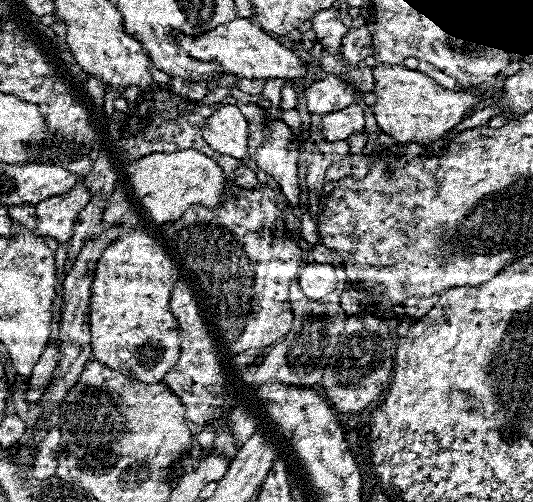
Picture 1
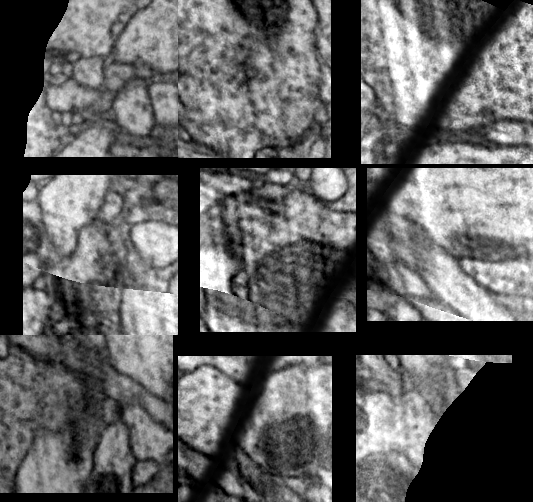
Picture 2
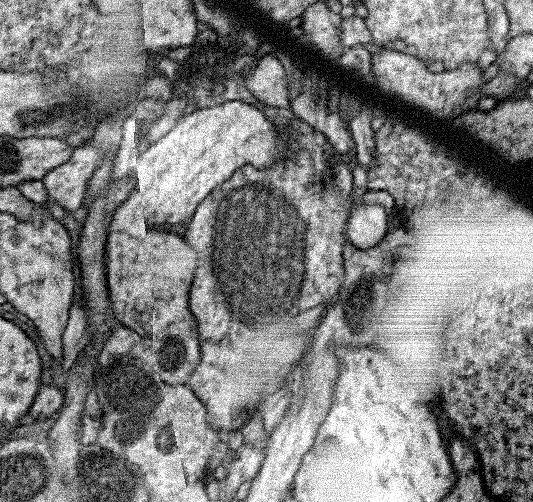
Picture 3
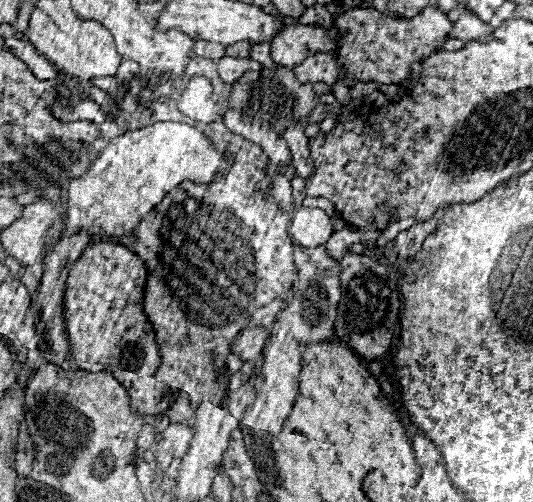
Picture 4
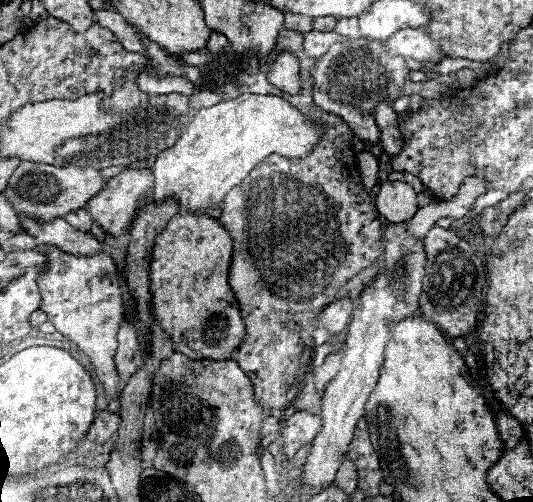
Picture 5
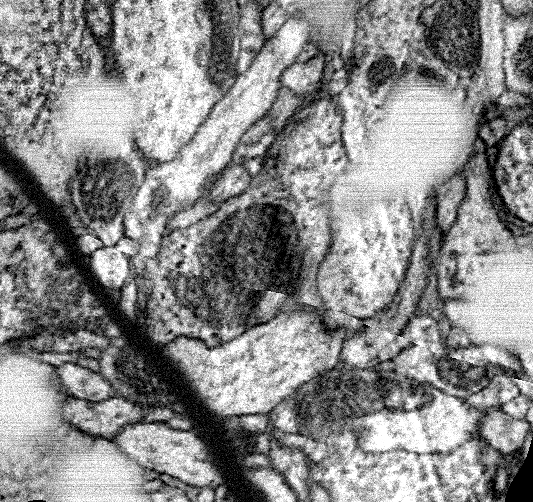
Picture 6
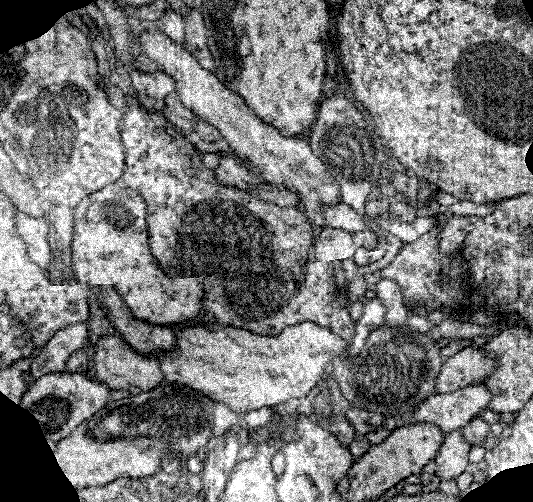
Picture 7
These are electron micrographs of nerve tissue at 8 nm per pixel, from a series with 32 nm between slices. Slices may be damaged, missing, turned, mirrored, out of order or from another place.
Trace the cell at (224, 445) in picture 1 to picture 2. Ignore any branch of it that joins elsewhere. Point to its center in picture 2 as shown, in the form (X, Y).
(383, 301)

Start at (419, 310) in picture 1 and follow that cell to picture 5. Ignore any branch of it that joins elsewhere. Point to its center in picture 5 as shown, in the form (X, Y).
(492, 219)

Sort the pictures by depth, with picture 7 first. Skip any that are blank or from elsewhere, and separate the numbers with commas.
7, 6, 5, 4, 3, 2, 1

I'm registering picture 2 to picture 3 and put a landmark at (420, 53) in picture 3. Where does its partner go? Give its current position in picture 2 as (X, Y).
(129, 11)

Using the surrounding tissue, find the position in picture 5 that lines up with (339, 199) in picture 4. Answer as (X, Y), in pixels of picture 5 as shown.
(426, 174)

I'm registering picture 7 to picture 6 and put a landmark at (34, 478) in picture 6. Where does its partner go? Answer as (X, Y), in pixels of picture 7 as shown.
(521, 455)

